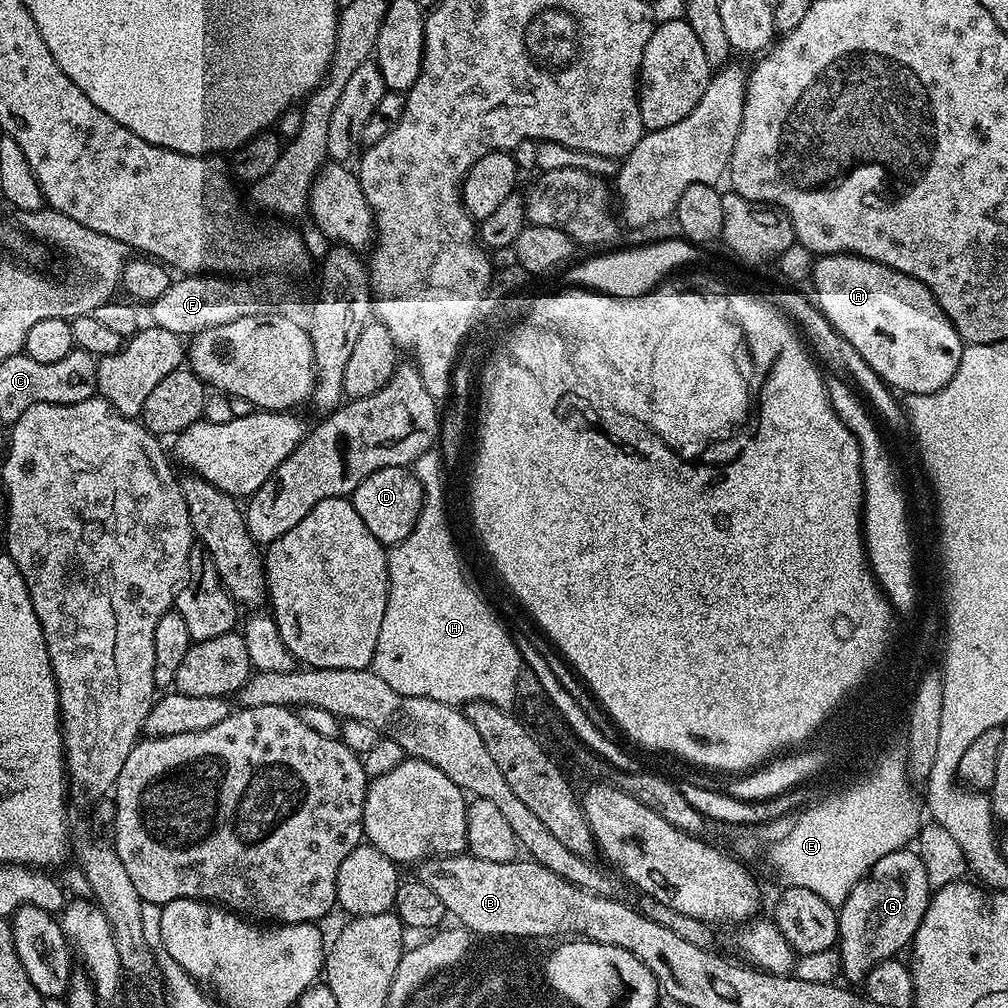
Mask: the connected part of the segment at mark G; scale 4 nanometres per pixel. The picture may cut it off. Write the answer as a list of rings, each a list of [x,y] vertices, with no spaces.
[[[900,848],[886,854],[886,858],[878,858],[838,908],[838,951],[843,979],[862,982],[875,964],[893,959],[903,948],[905,951],[920,929],[929,899],[930,885],[919,851]]]

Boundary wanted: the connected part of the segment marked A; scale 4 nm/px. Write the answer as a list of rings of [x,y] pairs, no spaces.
[[[851,254],[821,255],[813,263],[810,280],[816,283],[814,300],[825,318],[862,354],[870,369],[890,389],[900,394],[934,394],[934,390],[942,390],[954,378],[966,345],[942,306],[938,306],[934,294],[922,282],[885,264]]]

